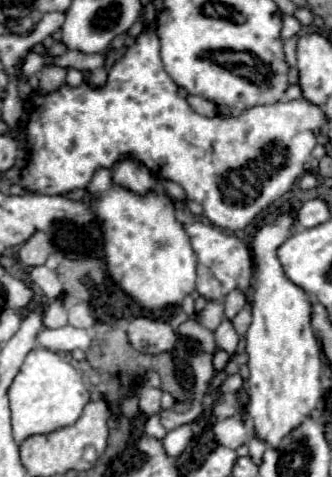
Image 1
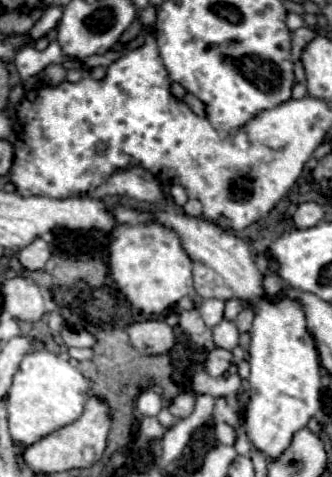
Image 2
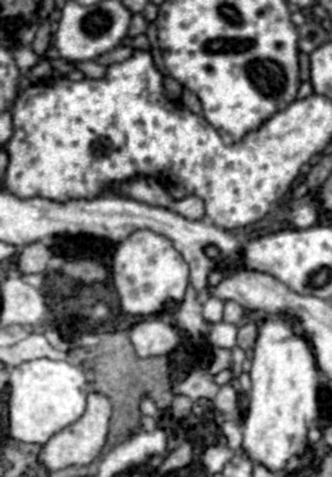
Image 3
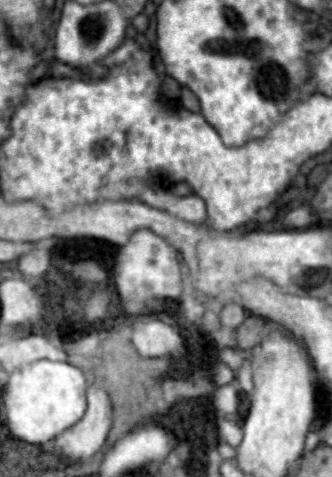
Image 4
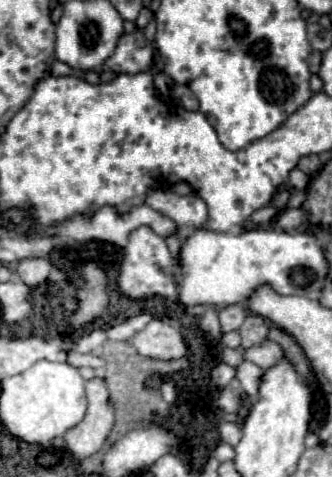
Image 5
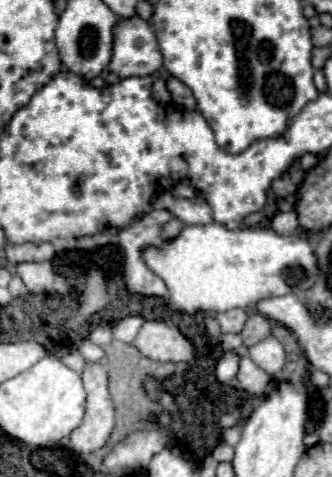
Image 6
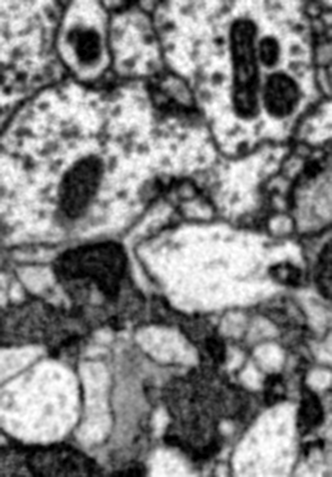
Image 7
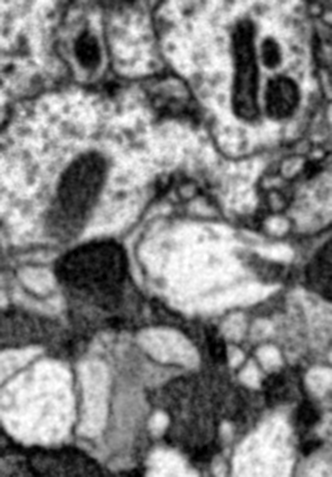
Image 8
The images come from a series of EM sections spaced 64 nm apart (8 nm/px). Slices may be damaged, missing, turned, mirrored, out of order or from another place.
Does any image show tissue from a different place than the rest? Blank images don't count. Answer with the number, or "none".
none

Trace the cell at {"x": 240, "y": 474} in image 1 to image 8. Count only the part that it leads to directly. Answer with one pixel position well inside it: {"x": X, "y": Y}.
{"x": 219, "y": 468}

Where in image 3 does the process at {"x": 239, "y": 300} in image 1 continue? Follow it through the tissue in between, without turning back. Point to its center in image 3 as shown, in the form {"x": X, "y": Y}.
{"x": 233, "y": 312}

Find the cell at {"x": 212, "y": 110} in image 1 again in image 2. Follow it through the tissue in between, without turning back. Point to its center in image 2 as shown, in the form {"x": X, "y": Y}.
{"x": 198, "y": 107}

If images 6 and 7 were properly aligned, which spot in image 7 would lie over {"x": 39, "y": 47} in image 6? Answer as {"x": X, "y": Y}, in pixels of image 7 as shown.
{"x": 39, "y": 47}

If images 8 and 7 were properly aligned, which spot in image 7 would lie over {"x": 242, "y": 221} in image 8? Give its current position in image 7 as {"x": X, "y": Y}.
{"x": 242, "y": 221}

